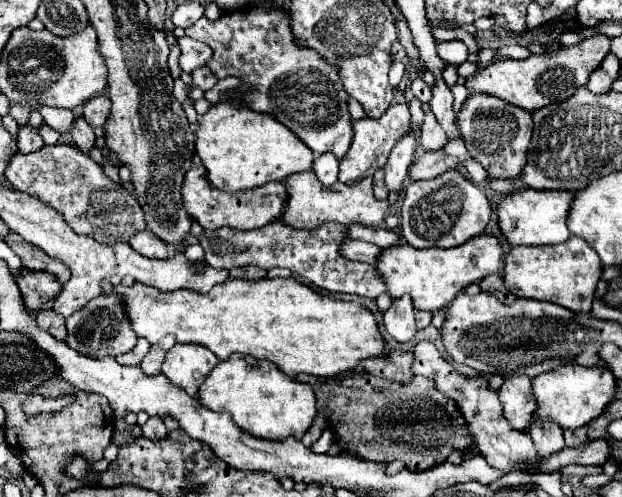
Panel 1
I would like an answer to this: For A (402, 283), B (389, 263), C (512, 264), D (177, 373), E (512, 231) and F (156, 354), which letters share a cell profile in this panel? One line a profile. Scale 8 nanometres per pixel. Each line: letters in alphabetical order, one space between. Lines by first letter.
A B
C
D
E
F

